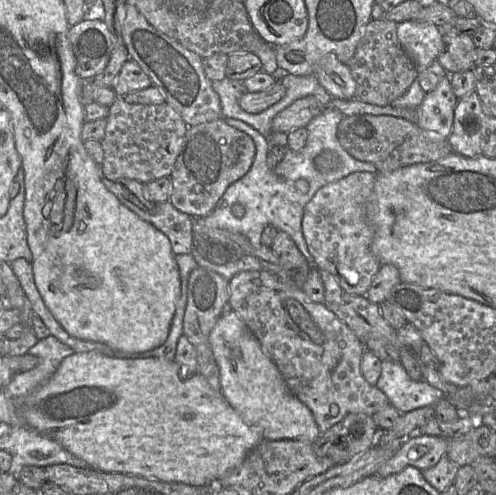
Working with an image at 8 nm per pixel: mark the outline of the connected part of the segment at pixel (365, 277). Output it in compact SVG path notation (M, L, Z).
M355 172L339 181L327 184L315 193L304 209L302 231L308 249L314 257L314 266L329 272L341 288L352 295L365 295L381 267L381 263L371 250L373 230L366 213L376 175L377 173L372 172Z

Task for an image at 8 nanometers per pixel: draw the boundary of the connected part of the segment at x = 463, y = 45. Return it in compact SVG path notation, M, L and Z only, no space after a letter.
M443 35L442 40L443 47L437 60L449 74L474 69L476 67L475 52L477 47L471 36Z

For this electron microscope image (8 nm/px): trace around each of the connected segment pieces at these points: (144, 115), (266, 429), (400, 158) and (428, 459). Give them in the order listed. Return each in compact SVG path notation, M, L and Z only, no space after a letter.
M117 96L109 106L105 136L101 141L103 176L110 181L133 179L144 184L169 177L182 151L187 128L180 114L167 102L159 105L135 104Z
M234 310L221 315L210 333L209 341L219 367L221 392L245 424L259 427L264 440L268 441L290 439L313 444L319 438L321 432L311 410L292 393L277 366L263 352L258 339Z
M356 114L344 116L338 125L337 137L341 146L352 157L374 164L377 172L381 173L392 172L413 164L436 161L453 153L448 138L444 138L436 132L424 130L415 122L405 118L390 115Z
M413 434L402 441L400 449L378 469L376 475L387 477L406 466L414 466L420 471L430 468L446 455L447 447L445 438Z

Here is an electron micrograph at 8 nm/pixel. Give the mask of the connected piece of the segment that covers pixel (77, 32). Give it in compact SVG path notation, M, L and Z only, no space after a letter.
M84 18L70 27L69 38L77 60L76 74L83 80L101 74L114 47L105 21Z

